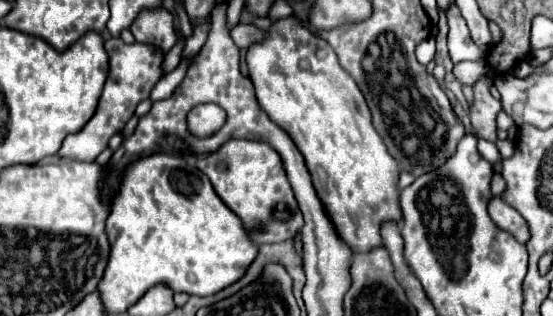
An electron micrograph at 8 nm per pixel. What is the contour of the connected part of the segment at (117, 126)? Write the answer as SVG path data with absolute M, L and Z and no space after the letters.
M112 38L106 42L106 52L110 56L110 76L104 84L104 92L102 92L98 110L90 118L90 122L84 126L84 130L70 134L64 140L64 144L58 152L64 158L92 162L108 146L108 140L114 134L122 132L126 122L132 118L136 106L150 96L150 90L162 78L164 54L154 46L146 46L146 44L138 44L138 42L124 44L120 38Z

